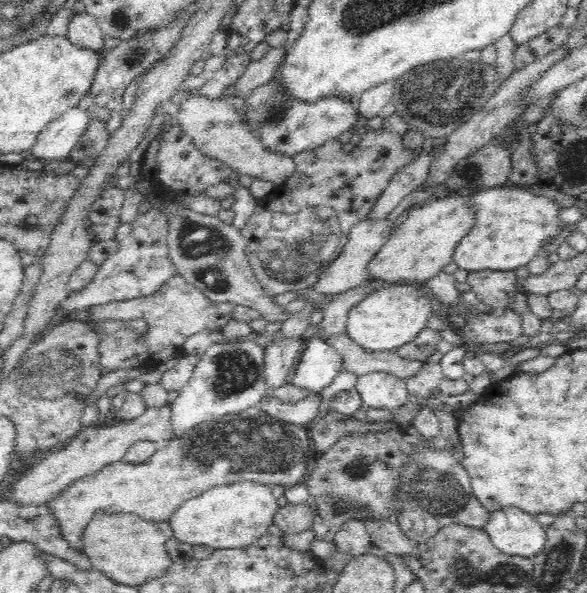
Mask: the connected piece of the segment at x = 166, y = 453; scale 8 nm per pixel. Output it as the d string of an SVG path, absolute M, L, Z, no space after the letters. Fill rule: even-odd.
M259 405L250 406L242 412L226 414L222 418L205 422L187 437L168 440L169 443L157 450L146 463L131 464L116 462L105 465L98 473L90 474L73 482L55 499L48 503L63 527L64 536L81 547L80 534L92 520L96 510L106 506L107 510L140 515L142 518L169 520L182 502L204 494L206 490L228 485L228 482L254 482L258 485L291 487L305 480L307 466L311 464L314 450L307 426L285 422L274 418Z

